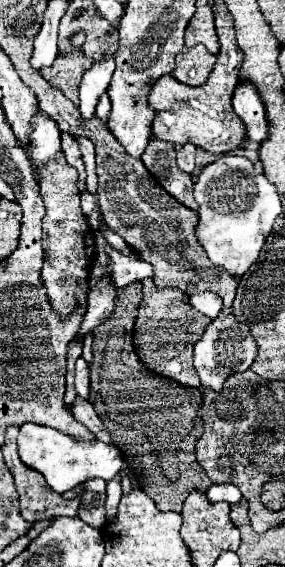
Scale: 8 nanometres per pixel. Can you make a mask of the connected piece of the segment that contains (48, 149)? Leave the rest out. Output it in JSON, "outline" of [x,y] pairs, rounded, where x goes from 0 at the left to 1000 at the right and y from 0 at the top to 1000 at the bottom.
{"outline":[[[151,198],[123,205],[123,226],[109,233],[109,257],[95,261],[95,272],[130,293],[137,286],[186,282],[193,272],[214,265],[214,233],[200,219]]]}

